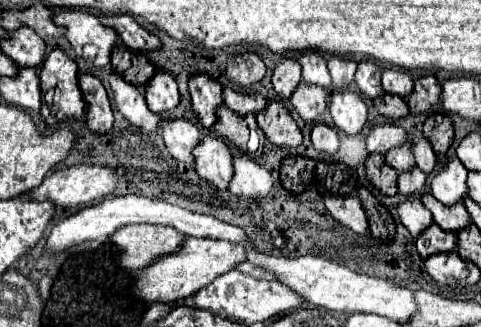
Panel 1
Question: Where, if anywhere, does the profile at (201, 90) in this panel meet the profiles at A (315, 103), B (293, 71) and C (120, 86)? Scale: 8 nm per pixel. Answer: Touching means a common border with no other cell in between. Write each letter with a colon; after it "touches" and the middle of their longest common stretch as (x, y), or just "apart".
A: apart
B: apart
C: apart

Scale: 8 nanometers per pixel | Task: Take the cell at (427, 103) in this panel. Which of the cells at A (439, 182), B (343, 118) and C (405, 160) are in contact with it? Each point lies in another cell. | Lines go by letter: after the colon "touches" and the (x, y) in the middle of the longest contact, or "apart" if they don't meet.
A: apart
B: apart
C: apart

